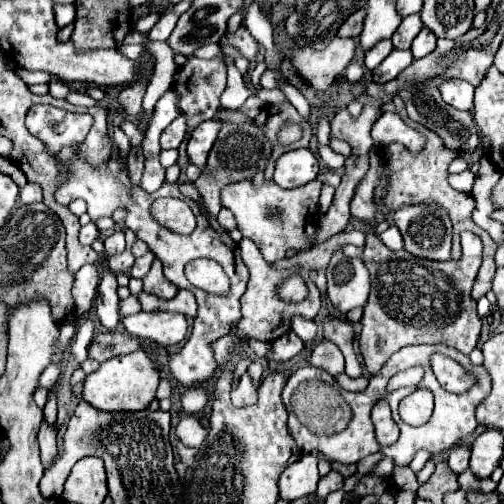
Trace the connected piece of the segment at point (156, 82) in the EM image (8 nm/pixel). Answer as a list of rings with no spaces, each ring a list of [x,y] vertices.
[[[131,30],[125,38],[123,38],[123,44],[141,44],[153,58],[155,58],[155,74],[147,86],[147,92],[145,92],[145,100],[143,100],[143,108],[145,108],[145,116],[141,118],[139,122],[139,130],[145,132],[147,128],[147,122],[151,118],[151,112],[155,108],[155,102],[157,98],[171,90],[173,86],[173,76],[177,72],[177,66],[173,62],[173,52],[169,48],[167,42],[155,42],[155,40],[149,40],[145,34],[141,32],[135,32]]]

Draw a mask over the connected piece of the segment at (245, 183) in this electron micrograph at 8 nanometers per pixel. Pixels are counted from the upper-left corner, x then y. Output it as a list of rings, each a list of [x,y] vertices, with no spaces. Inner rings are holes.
[[[241,180],[227,184],[227,188],[221,190],[221,202],[233,212],[241,234],[259,246],[265,260],[281,260],[289,248],[307,250],[307,240],[311,238],[311,232],[315,232],[319,216],[319,190],[319,180],[293,190],[283,190],[273,180],[265,180],[261,186],[255,186],[251,180]]]

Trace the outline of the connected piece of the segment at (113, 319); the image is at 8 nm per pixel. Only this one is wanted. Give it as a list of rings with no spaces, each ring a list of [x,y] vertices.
[[[111,270],[103,272],[103,278],[99,282],[99,296],[95,300],[99,320],[105,328],[115,330],[119,324],[119,298],[117,298],[117,278]]]

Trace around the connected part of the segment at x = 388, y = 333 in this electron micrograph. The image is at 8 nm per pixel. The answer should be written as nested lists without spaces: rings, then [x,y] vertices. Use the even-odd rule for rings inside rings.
[[[367,224],[367,226],[369,226],[369,230],[367,230],[367,240],[365,240],[365,250],[363,250],[363,264],[367,266],[367,270],[369,270],[369,274],[371,274],[371,294],[369,294],[369,300],[367,300],[365,310],[363,310],[363,318],[361,318],[361,326],[363,326],[363,330],[361,330],[361,336],[359,336],[361,356],[363,356],[363,360],[365,360],[365,368],[367,368],[367,372],[369,372],[369,374],[377,374],[377,372],[385,366],[385,362],[387,362],[397,350],[401,350],[403,346],[411,346],[411,344],[447,344],[447,346],[459,350],[459,352],[465,354],[465,356],[471,354],[471,350],[475,348],[475,344],[477,344],[477,340],[479,340],[479,334],[481,334],[481,318],[477,316],[475,302],[469,298],[469,296],[471,296],[473,280],[475,280],[477,270],[479,270],[479,266],[481,266],[481,248],[483,248],[483,244],[481,244],[479,236],[475,236],[475,234],[471,234],[471,232],[462,232],[461,260],[459,260],[459,262],[453,262],[453,260],[451,260],[451,262],[445,262],[445,264],[435,264],[435,262],[431,262],[431,260],[419,260],[419,258],[409,260],[409,256],[395,256],[395,254],[381,242],[381,238],[375,234],[375,224]]]

